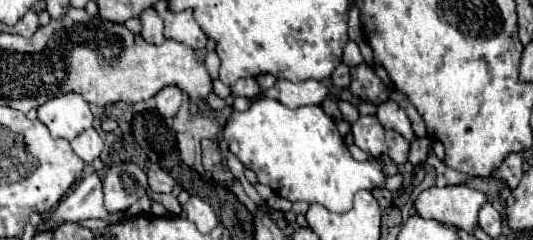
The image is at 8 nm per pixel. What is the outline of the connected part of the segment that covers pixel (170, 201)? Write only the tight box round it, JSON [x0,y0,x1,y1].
[147,190,182,215]

